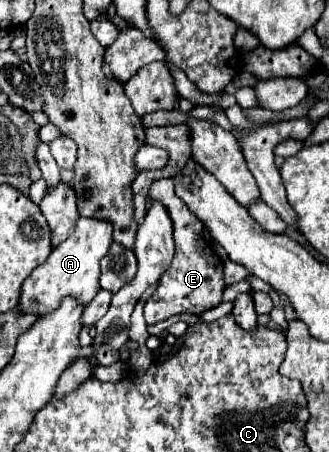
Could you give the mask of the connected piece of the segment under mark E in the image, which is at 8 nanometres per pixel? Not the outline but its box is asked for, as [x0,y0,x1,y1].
[145,180,225,324]

